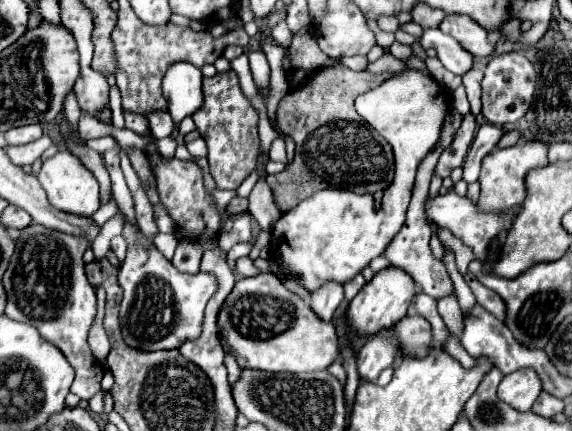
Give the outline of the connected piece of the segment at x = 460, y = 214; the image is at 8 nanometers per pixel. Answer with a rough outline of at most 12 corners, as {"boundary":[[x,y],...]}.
{"boundary":[[454,192],[428,196],[426,218],[448,228],[478,260],[518,208],[482,214]]}

